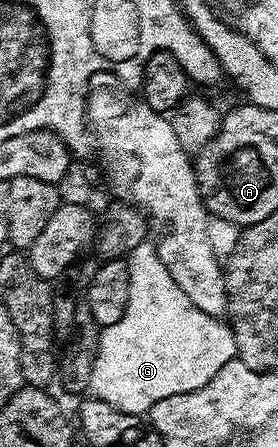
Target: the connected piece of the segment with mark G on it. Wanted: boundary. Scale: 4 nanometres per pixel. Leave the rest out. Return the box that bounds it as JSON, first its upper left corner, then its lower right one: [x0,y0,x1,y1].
[89,241,238,415]

